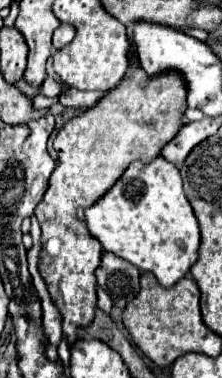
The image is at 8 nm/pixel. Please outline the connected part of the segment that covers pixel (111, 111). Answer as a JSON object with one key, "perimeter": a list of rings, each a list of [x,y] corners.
{"perimeter":[[[132,49],[124,79],[94,107],[70,119],[54,137],[58,163],[50,177],[48,191],[36,207],[36,217],[42,227],[40,271],[52,301],[62,313],[62,327],[70,343],[76,339],[76,329],[86,327],[94,319],[94,271],[102,257],[100,241],[88,235],[88,227],[78,219],[76,211],[90,207],[104,191],[108,191],[134,159],[152,161],[160,149],[178,135],[182,129],[182,115],[188,109],[186,97],[188,87],[178,71],[148,75]]]}

